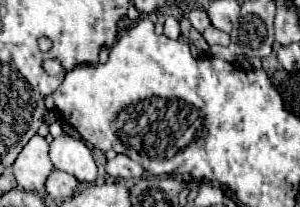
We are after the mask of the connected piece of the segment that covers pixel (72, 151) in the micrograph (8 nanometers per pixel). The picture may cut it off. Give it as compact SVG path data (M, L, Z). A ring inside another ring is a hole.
M63 133L61 137L53 139L49 157L55 169L77 177L81 183L93 183L97 179L95 159L83 139Z

